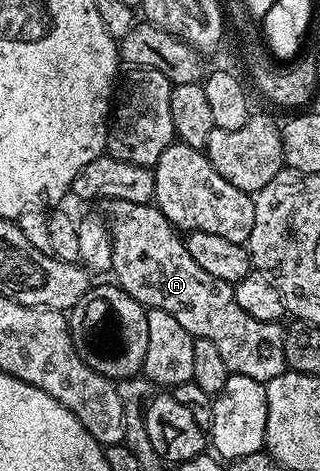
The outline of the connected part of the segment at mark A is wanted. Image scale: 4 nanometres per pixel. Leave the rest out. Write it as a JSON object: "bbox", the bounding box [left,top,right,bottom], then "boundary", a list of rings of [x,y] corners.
{"bbox":[103,200,286,382],"boundary":[[[111,200],[104,208],[103,215],[109,225],[113,243],[112,275],[124,292],[144,304],[146,309],[167,310],[167,314],[173,315],[183,325],[183,330],[190,332],[194,338],[207,338],[207,342],[215,342],[223,362],[227,362],[232,374],[243,374],[247,378],[268,382],[286,372],[283,354],[285,328],[277,322],[263,322],[259,318],[251,318],[251,314],[247,314],[247,310],[243,310],[243,306],[235,302],[233,285],[215,278],[215,274],[207,274],[207,270],[202,270],[196,264],[195,258],[187,254],[182,233],[173,227],[172,222],[156,206],[152,203],[136,204]]]}

